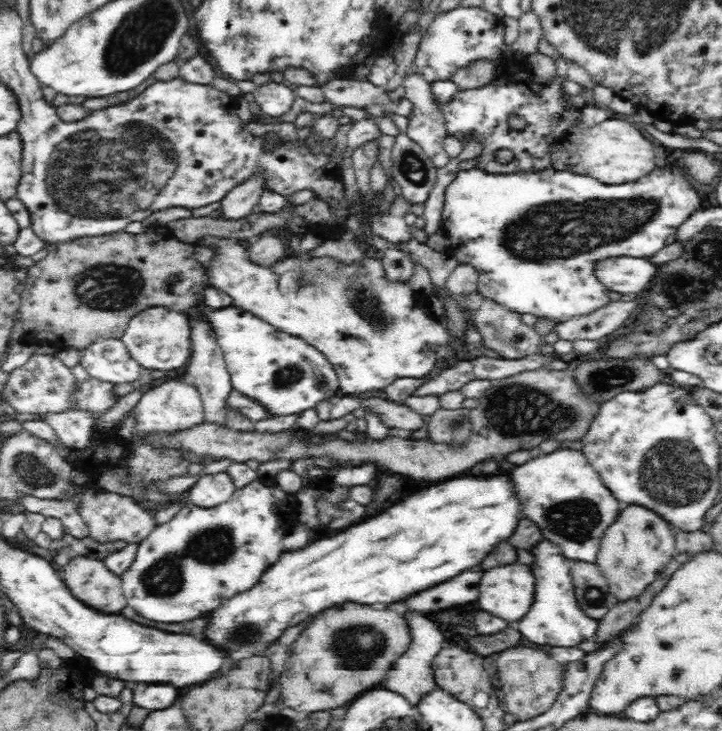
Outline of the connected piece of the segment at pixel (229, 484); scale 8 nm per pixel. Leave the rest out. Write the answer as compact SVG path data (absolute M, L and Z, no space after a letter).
M226 471L202 474L189 489L188 502L200 505L202 508L212 508L228 502L236 489L232 477Z

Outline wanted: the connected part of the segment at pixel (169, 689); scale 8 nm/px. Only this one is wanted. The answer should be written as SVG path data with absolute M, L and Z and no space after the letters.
M127 681L127 688L131 690L130 700L135 706L156 710L156 708L168 708L168 704L176 702L178 690L174 686L166 686L162 683L135 683Z

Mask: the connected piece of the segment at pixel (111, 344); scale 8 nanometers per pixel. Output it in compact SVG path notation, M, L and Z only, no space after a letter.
M121 339L92 341L88 348L81 350L80 366L104 382L129 383L140 379L140 367L132 361L128 349Z

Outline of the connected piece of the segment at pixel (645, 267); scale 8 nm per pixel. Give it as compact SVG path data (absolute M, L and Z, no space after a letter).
M620 256L598 264L601 283L620 295L638 294L646 290L658 276L659 264L647 258Z

